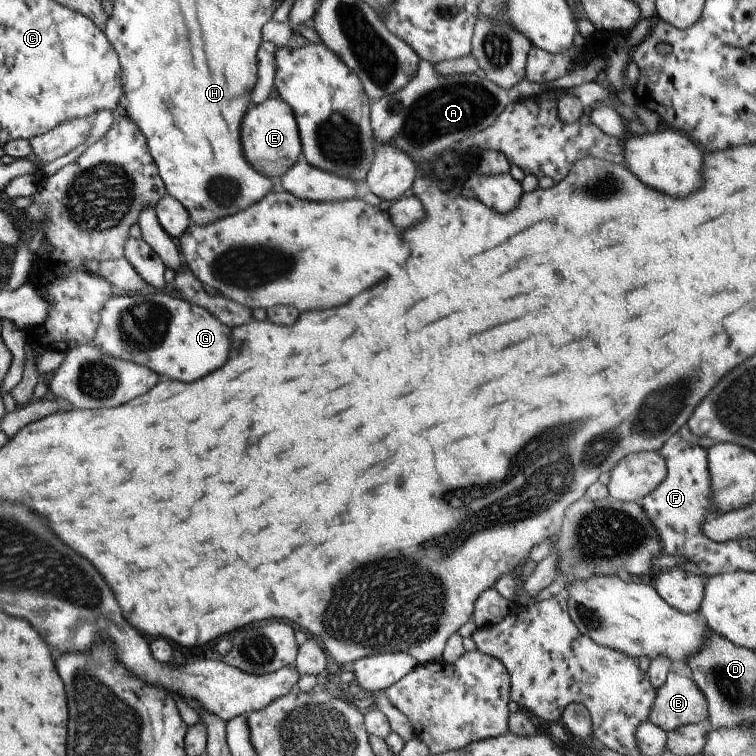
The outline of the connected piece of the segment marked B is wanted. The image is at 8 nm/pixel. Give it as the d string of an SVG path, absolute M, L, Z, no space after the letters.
M669 670L667 679L655 692L648 721L667 734L685 724L705 723L707 718L707 704L705 704L705 698L697 689L697 686L687 676L675 674L675 672Z

